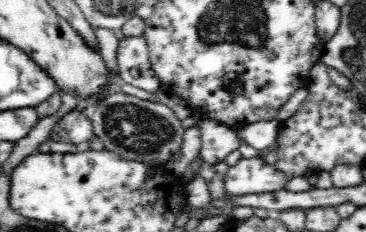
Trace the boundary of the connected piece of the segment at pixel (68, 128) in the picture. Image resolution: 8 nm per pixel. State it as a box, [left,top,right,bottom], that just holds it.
[49,109,94,146]

